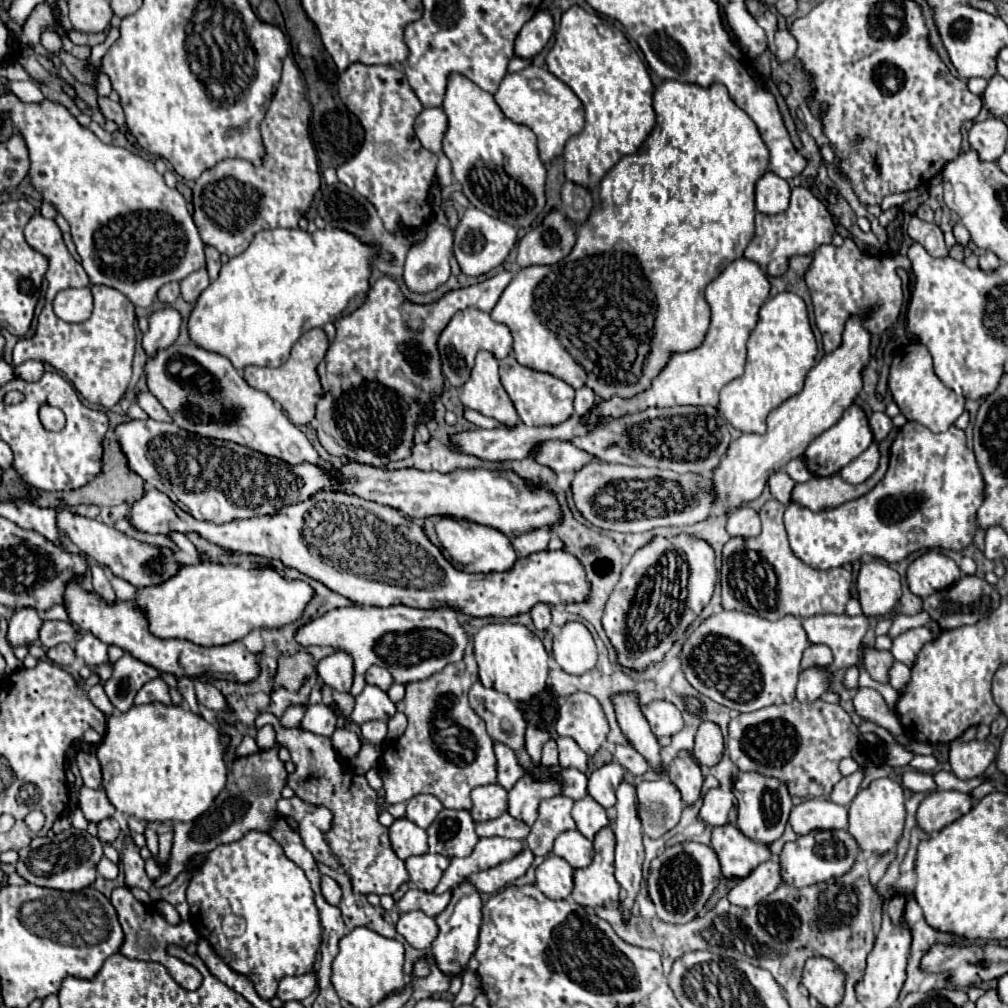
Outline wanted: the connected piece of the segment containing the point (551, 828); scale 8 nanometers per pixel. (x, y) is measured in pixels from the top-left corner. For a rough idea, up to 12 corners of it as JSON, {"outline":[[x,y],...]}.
{"outline":[[542,800],[526,838],[536,856],[550,854],[560,832],[576,828],[574,800]]}

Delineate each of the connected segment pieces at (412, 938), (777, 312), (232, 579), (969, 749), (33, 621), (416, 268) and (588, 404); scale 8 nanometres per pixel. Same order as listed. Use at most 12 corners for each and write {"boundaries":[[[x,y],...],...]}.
{"boundaries":[[[422,910],[400,914],[396,930],[418,950],[438,934]],[[766,300],[746,370],[718,412],[766,432],[770,410],[804,386],[818,346],[804,300]],[[182,566],[134,604],[156,638],[226,646],[296,622],[272,568]],[[990,742],[950,744],[950,764],[960,780],[972,780],[994,762]],[[34,608],[16,610],[8,624],[8,644],[28,646],[42,620]],[[432,222],[406,254],[404,282],[426,294],[448,282],[452,232]],[[580,388],[574,400],[578,416],[588,414],[594,406],[590,388]]]}

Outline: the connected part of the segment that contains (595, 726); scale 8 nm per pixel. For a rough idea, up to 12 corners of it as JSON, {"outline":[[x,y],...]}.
{"outline":[[574,692],[556,732],[592,756],[610,728],[600,702]]}

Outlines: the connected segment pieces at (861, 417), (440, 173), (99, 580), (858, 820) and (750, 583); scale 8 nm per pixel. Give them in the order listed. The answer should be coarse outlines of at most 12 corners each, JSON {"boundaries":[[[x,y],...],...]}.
{"boundaries":[[[852,404],[804,452],[814,476],[832,476],[874,436]],[[440,154],[436,182],[440,188],[452,184],[450,160]],[[92,564],[94,592],[114,604],[116,596],[100,564]],[[888,776],[862,788],[848,808],[860,850],[896,848],[904,790]],[[784,504],[722,552],[722,608],[842,614],[852,576],[798,560]]]}

